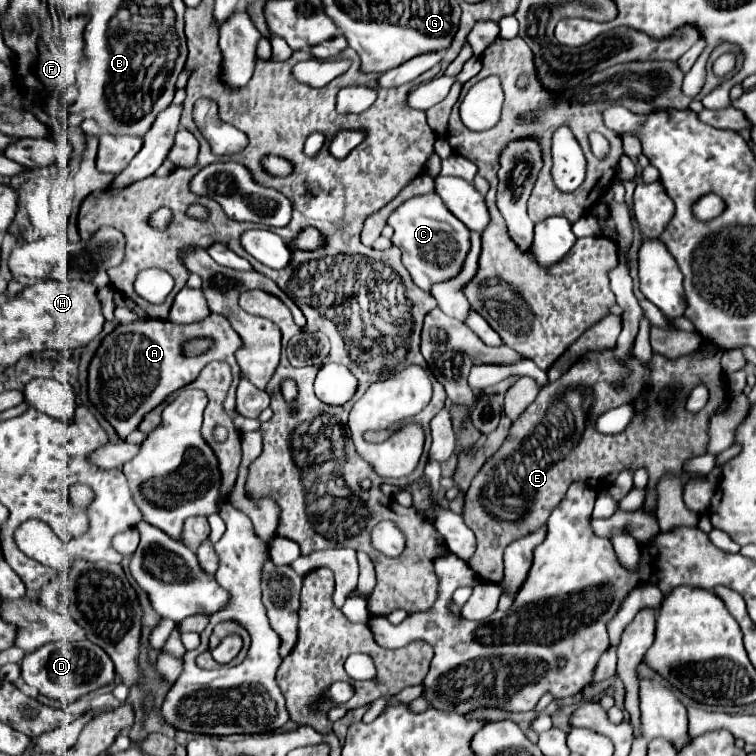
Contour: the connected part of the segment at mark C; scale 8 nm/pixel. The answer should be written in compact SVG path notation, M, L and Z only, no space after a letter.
M436 192L406 200L396 212L392 212L388 224L394 228L392 242L402 250L402 262L406 270L422 290L430 292L430 284L450 280L460 272L470 250L468 228L444 206Z

